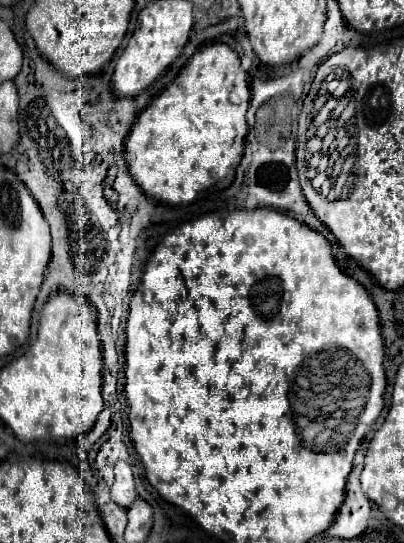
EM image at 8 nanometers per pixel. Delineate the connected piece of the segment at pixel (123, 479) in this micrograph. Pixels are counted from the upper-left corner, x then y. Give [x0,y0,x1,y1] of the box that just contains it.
[111,462,137,508]

